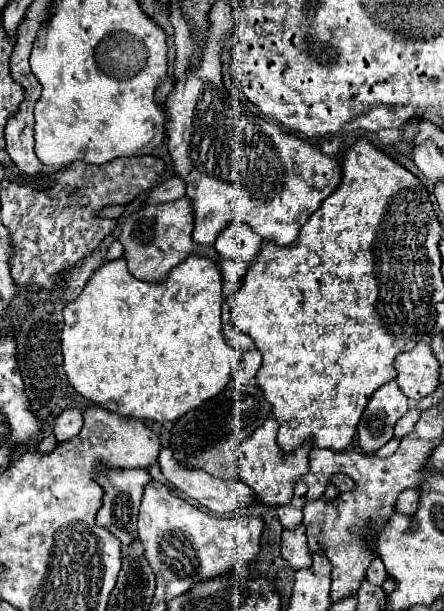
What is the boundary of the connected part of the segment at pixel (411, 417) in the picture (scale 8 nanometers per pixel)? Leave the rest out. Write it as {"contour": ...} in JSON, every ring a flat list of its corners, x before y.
{"contour":[[410,407,410,409,396,421,394,433,396,433,398,437,404,437,404,435,416,425,418,419,420,419,420,411,418,411,418,407]]}

